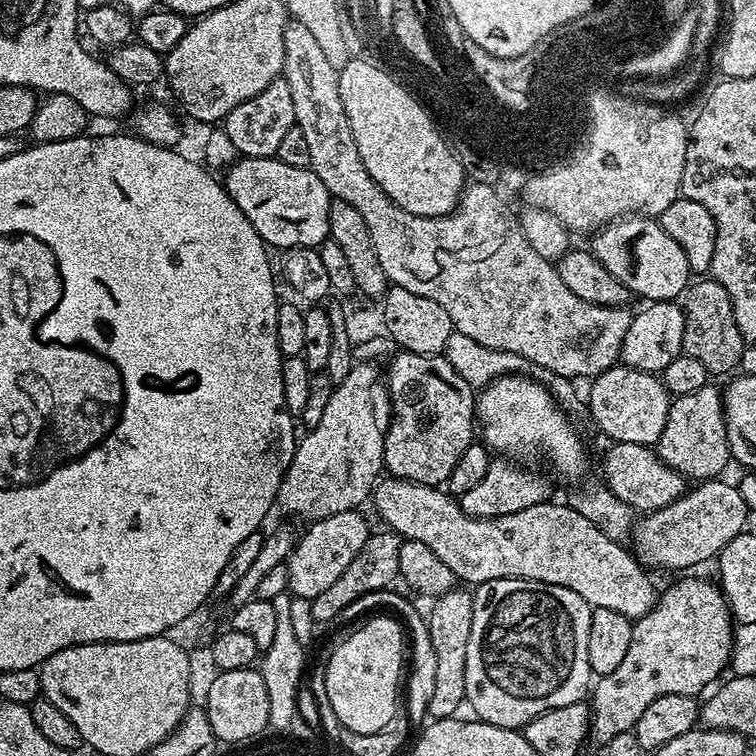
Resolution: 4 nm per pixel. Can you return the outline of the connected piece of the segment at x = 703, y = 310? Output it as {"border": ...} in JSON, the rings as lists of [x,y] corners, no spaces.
{"border":[[[700,278],[689,283],[683,297],[684,321],[686,330],[682,334],[683,355],[694,358],[706,366],[710,374],[728,372],[740,368],[740,359],[744,357],[746,341],[742,338],[742,330],[738,330],[738,321],[734,318],[734,302],[730,302],[730,294],[726,286],[717,280]]]}

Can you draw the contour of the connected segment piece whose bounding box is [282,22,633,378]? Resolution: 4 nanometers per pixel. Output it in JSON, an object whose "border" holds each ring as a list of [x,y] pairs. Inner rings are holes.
{"border":[[[290,22],[284,31],[282,79],[290,86],[294,98],[296,127],[302,130],[309,146],[310,168],[322,178],[322,186],[326,186],[333,200],[350,202],[350,206],[362,214],[366,230],[370,230],[370,242],[374,242],[374,251],[378,253],[378,262],[382,262],[382,270],[386,270],[389,281],[397,288],[438,302],[438,306],[450,314],[455,331],[490,350],[520,355],[529,365],[537,364],[537,369],[550,371],[553,375],[595,378],[613,367],[620,359],[622,338],[626,338],[626,330],[630,330],[633,313],[627,307],[611,308],[582,302],[578,294],[573,294],[557,274],[556,264],[542,258],[542,254],[526,242],[526,234],[520,229],[513,209],[487,182],[469,183],[456,211],[449,216],[419,216],[402,210],[402,206],[395,204],[386,190],[370,178],[366,166],[362,166],[362,157],[358,154],[358,146],[354,146],[354,134],[350,134],[350,122],[342,106],[342,94],[338,94],[339,77],[339,71],[330,66],[314,34],[310,34],[306,26]]]}

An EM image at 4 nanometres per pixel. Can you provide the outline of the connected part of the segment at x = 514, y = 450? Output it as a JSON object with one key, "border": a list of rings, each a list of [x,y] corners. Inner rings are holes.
{"border":[[[528,374],[496,378],[479,393],[476,415],[482,432],[484,428],[483,443],[493,453],[508,458],[516,458],[519,452],[524,456],[545,456],[564,476],[580,478],[585,475],[581,433],[576,431],[567,414],[539,379],[531,380]]]}

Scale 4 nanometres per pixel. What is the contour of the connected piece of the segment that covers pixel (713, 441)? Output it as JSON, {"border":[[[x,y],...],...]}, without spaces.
{"border":[[[710,382],[702,386],[702,390],[694,390],[694,394],[682,394],[672,400],[668,411],[666,430],[662,430],[662,438],[654,446],[660,460],[666,462],[674,470],[678,470],[689,481],[703,482],[721,475],[720,472],[730,464],[728,455],[728,439],[726,438],[726,422],[724,421],[724,397],[721,389],[715,388],[715,383]]]}

